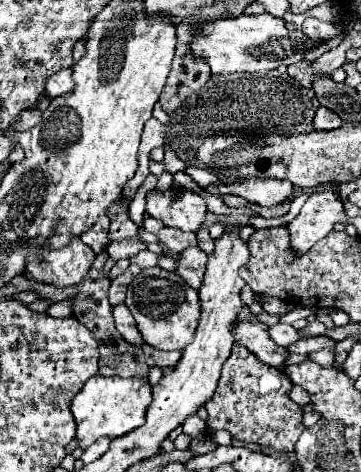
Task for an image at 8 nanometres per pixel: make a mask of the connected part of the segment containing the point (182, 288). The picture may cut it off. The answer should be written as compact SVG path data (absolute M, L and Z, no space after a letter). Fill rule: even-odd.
M161 267L143 269L129 285L125 305L133 313L137 329L147 345L161 351L183 351L193 341L199 323L199 293L179 275Z

